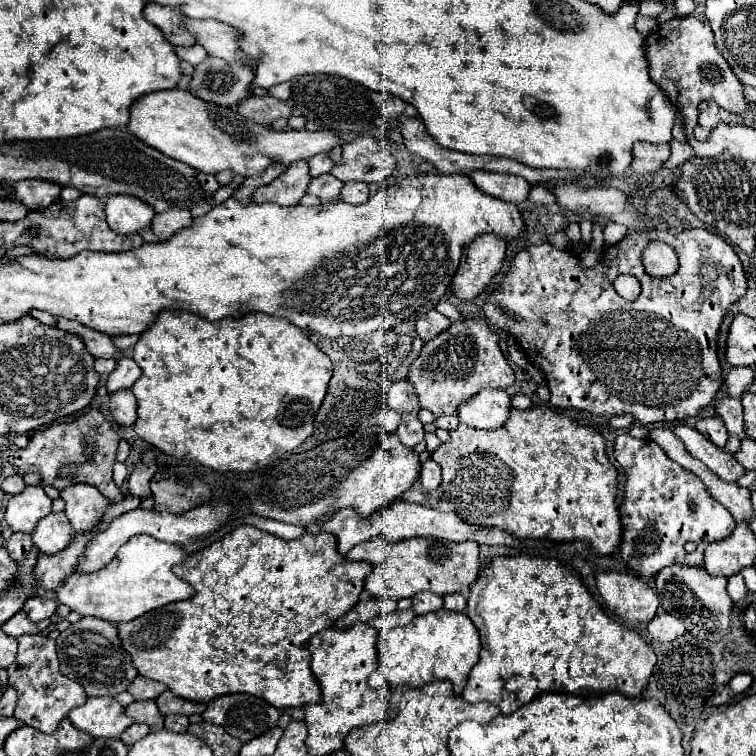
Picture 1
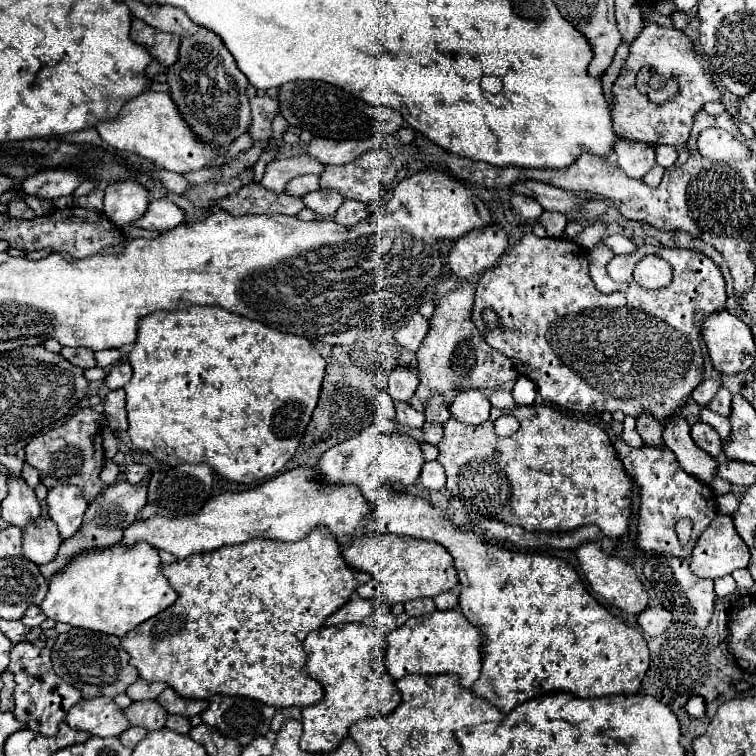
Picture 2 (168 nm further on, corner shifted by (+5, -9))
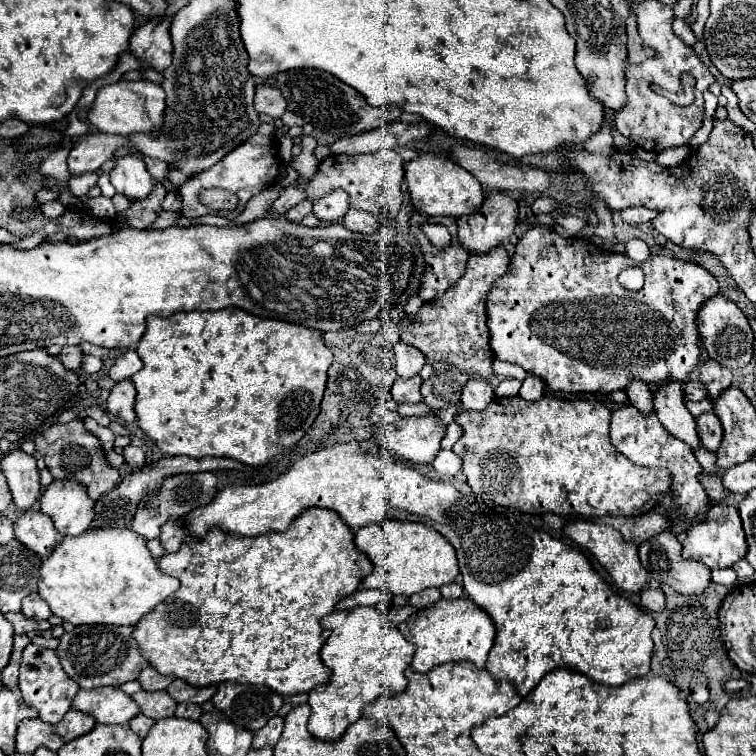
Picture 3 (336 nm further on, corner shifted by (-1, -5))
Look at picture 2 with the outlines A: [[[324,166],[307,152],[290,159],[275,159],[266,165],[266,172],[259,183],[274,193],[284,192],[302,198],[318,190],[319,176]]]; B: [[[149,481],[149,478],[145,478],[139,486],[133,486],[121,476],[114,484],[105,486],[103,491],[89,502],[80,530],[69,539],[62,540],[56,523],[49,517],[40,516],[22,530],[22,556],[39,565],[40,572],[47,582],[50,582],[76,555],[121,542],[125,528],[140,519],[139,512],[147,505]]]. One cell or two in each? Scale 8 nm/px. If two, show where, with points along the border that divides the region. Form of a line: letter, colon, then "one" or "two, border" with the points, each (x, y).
A: two, border (318, 176), (314, 173), (302, 173), (294, 176), (285, 185), (283, 191)
B: two, border (63, 540), (51, 561), (39, 566)

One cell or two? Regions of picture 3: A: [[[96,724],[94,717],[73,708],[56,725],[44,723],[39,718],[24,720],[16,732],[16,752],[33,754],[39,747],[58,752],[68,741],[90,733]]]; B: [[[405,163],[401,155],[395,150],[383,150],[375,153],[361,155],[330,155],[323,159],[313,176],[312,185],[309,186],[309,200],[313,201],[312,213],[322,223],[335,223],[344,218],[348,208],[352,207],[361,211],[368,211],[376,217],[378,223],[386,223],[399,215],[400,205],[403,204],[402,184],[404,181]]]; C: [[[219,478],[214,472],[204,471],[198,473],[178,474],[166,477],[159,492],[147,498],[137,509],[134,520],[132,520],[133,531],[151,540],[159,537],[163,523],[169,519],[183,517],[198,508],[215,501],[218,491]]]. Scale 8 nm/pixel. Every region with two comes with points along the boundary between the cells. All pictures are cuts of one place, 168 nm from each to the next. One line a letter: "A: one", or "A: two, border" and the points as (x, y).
A: one
B: two, border (313, 202), (332, 190), (342, 189), (348, 196), (349, 206)
C: one

